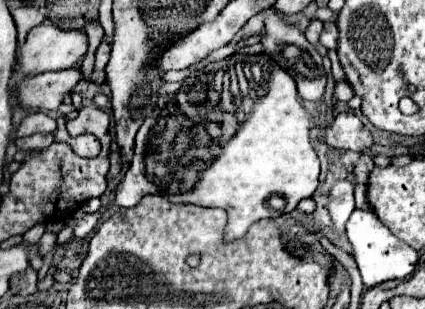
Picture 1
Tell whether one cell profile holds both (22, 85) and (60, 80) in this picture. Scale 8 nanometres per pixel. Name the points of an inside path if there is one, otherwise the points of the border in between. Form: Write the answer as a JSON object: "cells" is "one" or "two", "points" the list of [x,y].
{"cells":"one","points":[[43,80]]}

